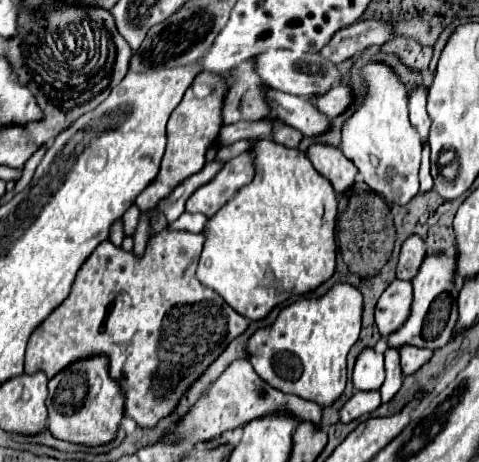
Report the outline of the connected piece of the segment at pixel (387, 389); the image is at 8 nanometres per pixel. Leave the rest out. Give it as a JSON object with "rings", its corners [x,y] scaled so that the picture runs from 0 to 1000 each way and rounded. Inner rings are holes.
{"rings":[[[810,749],[806,762],[806,823],[793,840],[793,853],[797,853],[797,870],[810,870],[839,835],[839,797],[835,797],[835,771],[831,771],[831,753],[818,753]]]}

